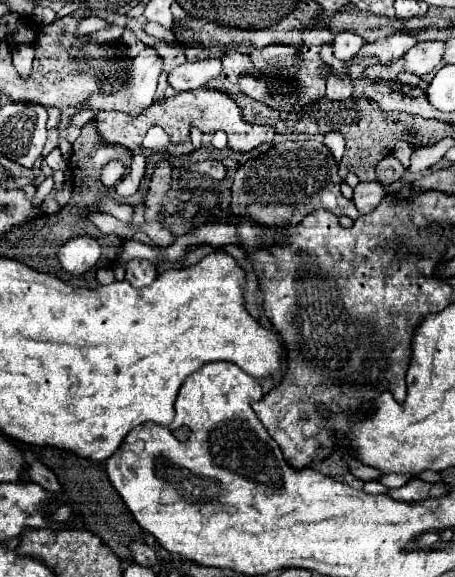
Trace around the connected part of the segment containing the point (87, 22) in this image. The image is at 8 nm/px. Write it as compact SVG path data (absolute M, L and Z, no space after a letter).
M89 17L80 21L76 31L76 35L90 34L100 29L109 27L112 27L112 25L107 21L98 17Z

